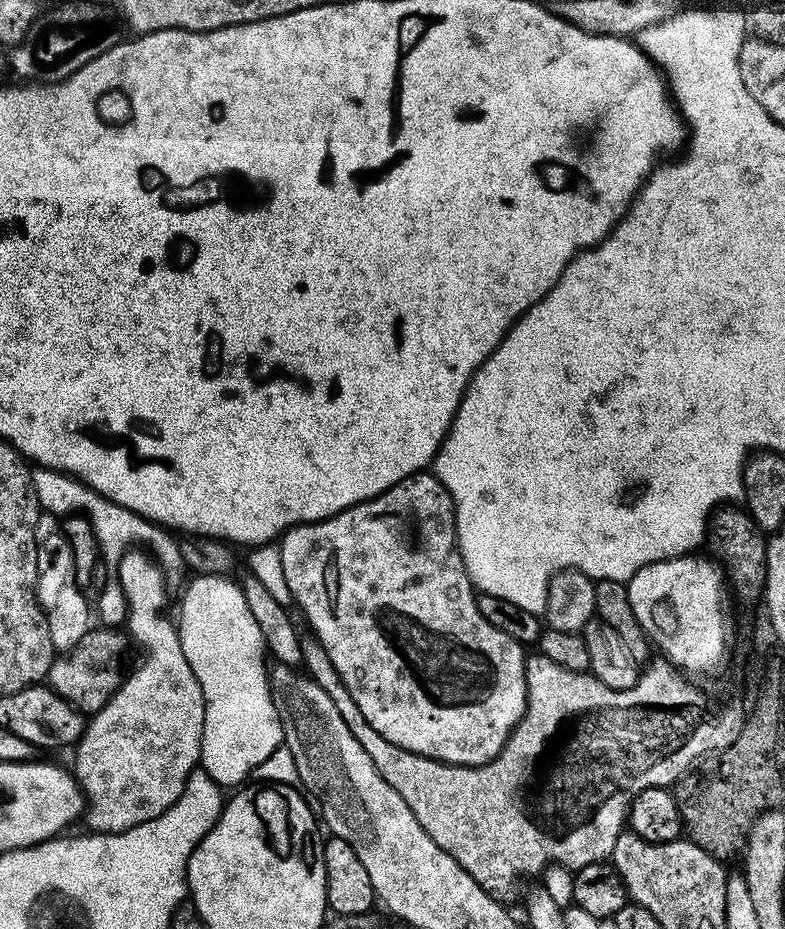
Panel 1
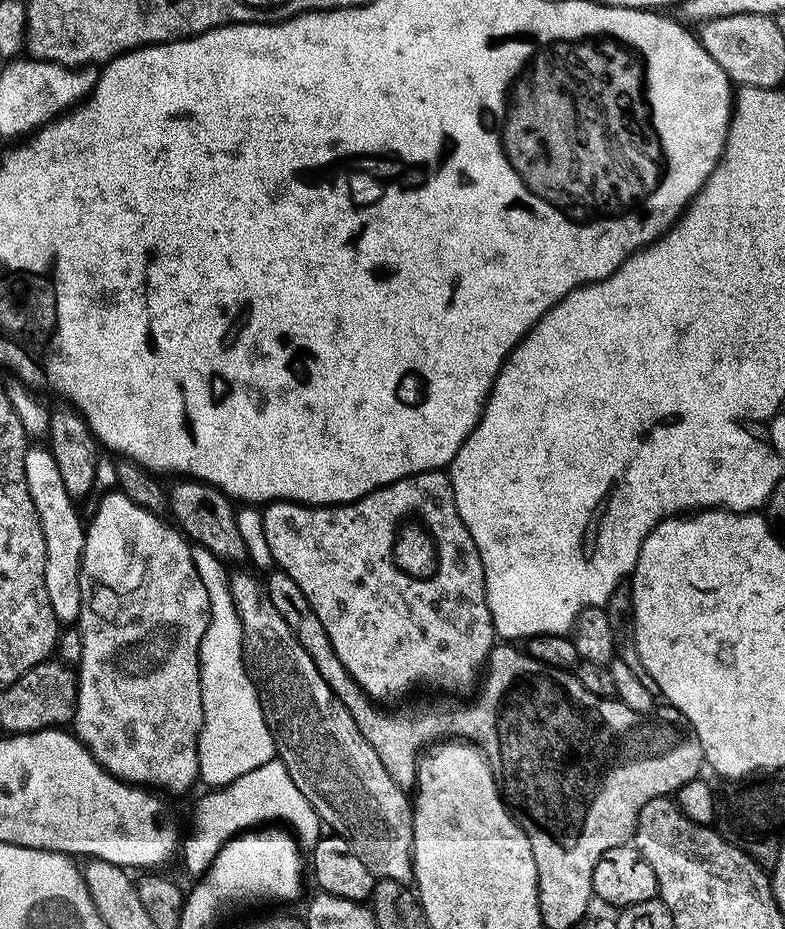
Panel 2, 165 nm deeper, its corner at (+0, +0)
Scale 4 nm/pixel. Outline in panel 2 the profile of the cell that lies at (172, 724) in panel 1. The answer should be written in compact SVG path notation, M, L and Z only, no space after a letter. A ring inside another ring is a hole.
M119 490L106 491L99 497L100 505L96 508L96 513L92 516L92 521L87 521L84 553L81 556L80 582L81 582L81 612L78 621L78 629L82 638L82 656L78 663L76 672L76 714L74 717L74 735L90 750L90 754L101 764L111 776L116 776L119 780L125 780L127 784L143 786L149 790L161 790L165 788L168 792L184 792L192 783L197 783L200 774L200 759L198 758L198 746L200 745L200 732L204 729L204 711L202 710L202 686L200 685L200 647L202 638L206 634L206 626L210 622L210 598L206 594L206 586L202 586L202 578L198 578L198 570L194 566L192 557L193 545L189 543L183 532L173 526L167 519L161 518L157 513L146 510L126 498Z

